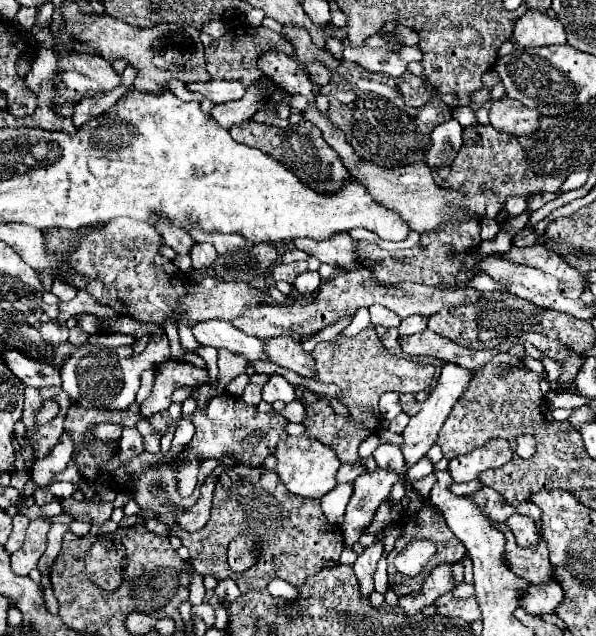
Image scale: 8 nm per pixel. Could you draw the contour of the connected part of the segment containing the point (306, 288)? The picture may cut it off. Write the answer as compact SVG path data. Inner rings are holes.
M311 270L301 272L301 274L295 278L295 282L293 282L293 286L295 286L301 294L311 294L313 290L319 288L319 284L321 284L319 272L311 272Z

